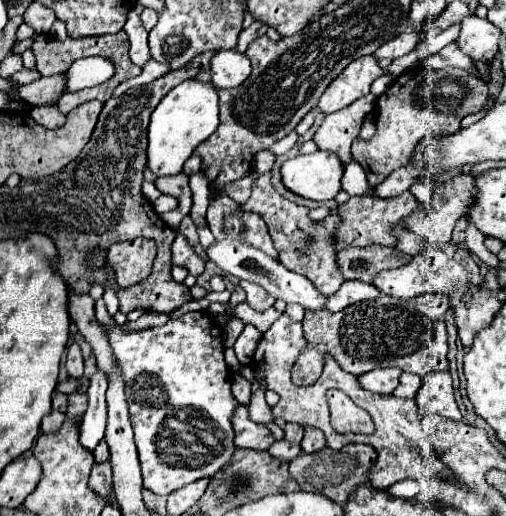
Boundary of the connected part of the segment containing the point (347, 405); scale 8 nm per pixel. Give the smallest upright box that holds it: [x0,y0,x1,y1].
[328,388,374,434]

